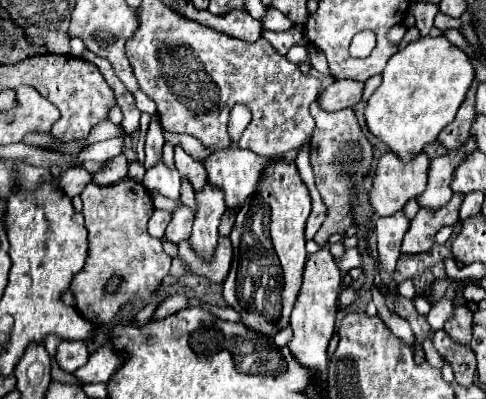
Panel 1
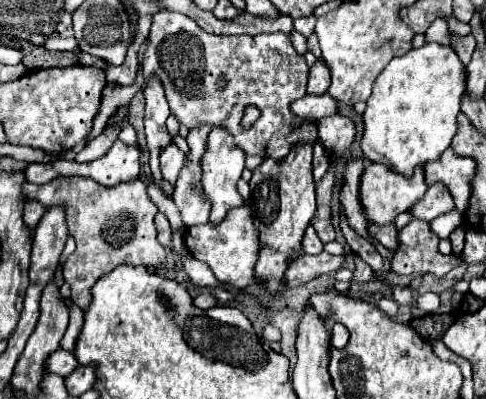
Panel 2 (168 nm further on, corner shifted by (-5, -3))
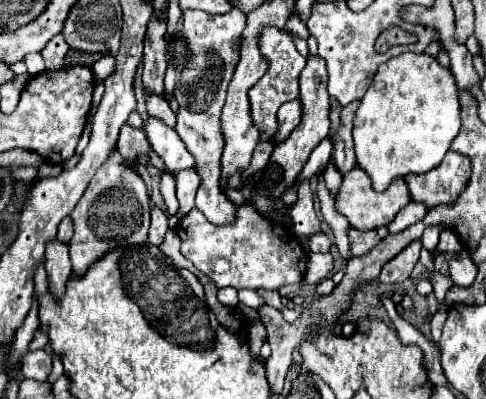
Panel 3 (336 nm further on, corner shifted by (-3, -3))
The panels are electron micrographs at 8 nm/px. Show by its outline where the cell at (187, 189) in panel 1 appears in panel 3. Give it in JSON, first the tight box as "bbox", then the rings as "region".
{"bbox":[145,93,175,127],"region":[[[145,93],[145,101],[147,101],[147,111],[151,117],[161,119],[167,127],[175,127],[175,113],[171,111],[169,103],[165,99],[157,99],[155,95],[147,95]]]}

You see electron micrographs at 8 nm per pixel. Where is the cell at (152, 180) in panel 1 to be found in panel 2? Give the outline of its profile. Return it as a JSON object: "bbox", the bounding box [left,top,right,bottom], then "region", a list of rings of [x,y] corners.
{"bbox":[159,143,185,183],"region":[[[169,143],[169,147],[165,147],[165,151],[161,151],[159,161],[161,161],[163,179],[169,181],[169,183],[175,183],[177,177],[179,177],[181,167],[183,167],[185,153],[181,153],[181,149],[175,143]]]}

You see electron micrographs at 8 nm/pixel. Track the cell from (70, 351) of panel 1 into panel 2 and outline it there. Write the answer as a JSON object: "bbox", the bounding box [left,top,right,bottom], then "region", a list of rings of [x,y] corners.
{"bbox":[45,349,79,377],"region":[[[57,349],[57,351],[53,351],[53,355],[49,355],[49,359],[45,363],[45,369],[47,369],[47,373],[67,377],[69,371],[73,371],[77,365],[79,363],[77,363],[77,359],[73,359],[73,353]]]}

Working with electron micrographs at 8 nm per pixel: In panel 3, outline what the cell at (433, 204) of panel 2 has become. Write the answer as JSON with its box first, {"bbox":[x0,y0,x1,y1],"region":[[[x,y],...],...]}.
{"bbox":[389,203,429,233],"region":[[[409,203],[409,205],[403,207],[403,209],[399,211],[399,215],[393,219],[393,223],[389,225],[389,233],[399,233],[399,231],[403,231],[405,227],[421,221],[421,219],[427,215],[427,211],[429,211],[429,209],[427,209],[427,205],[423,205],[423,203]]]}

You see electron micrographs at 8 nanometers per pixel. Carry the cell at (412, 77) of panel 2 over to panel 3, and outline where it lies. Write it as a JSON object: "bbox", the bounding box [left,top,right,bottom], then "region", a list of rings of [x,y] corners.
{"bbox":[353,53,459,191],"region":[[[403,53],[379,67],[361,99],[353,127],[357,163],[369,173],[373,187],[383,191],[397,177],[437,167],[459,127],[459,91],[453,73],[427,53]]]}

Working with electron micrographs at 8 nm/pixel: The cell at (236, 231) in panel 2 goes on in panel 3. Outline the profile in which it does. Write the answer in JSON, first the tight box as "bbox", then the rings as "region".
{"bbox":[177,205,306,291],"region":[[[241,205],[237,221],[225,227],[209,223],[203,213],[191,209],[179,221],[177,231],[181,237],[181,253],[217,287],[263,287],[269,291],[279,291],[285,285],[303,281],[303,273],[306,271],[305,250],[300,245],[297,247],[297,243],[289,243],[296,242],[296,237],[287,239],[287,233],[281,233],[281,225],[265,219],[251,205]]]}

